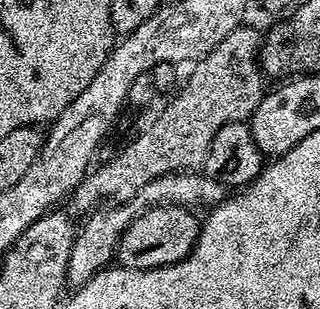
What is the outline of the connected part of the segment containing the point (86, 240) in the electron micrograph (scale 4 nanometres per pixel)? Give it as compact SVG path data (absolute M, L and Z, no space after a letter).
M177 173L166 177L158 177L150 185L146 185L146 189L138 192L133 199L128 200L127 203L101 205L95 208L85 218L89 219L84 224L82 222L79 224L76 233L76 244L70 253L70 261L68 262L67 282L73 288L78 288L86 281L90 281L90 277L94 277L109 266L113 262L122 233L126 233L128 226L149 207L156 207L159 203L173 203L179 207L189 209L201 209L200 207L211 209L217 203L223 203L225 198L225 187L214 182L208 175L203 173Z

